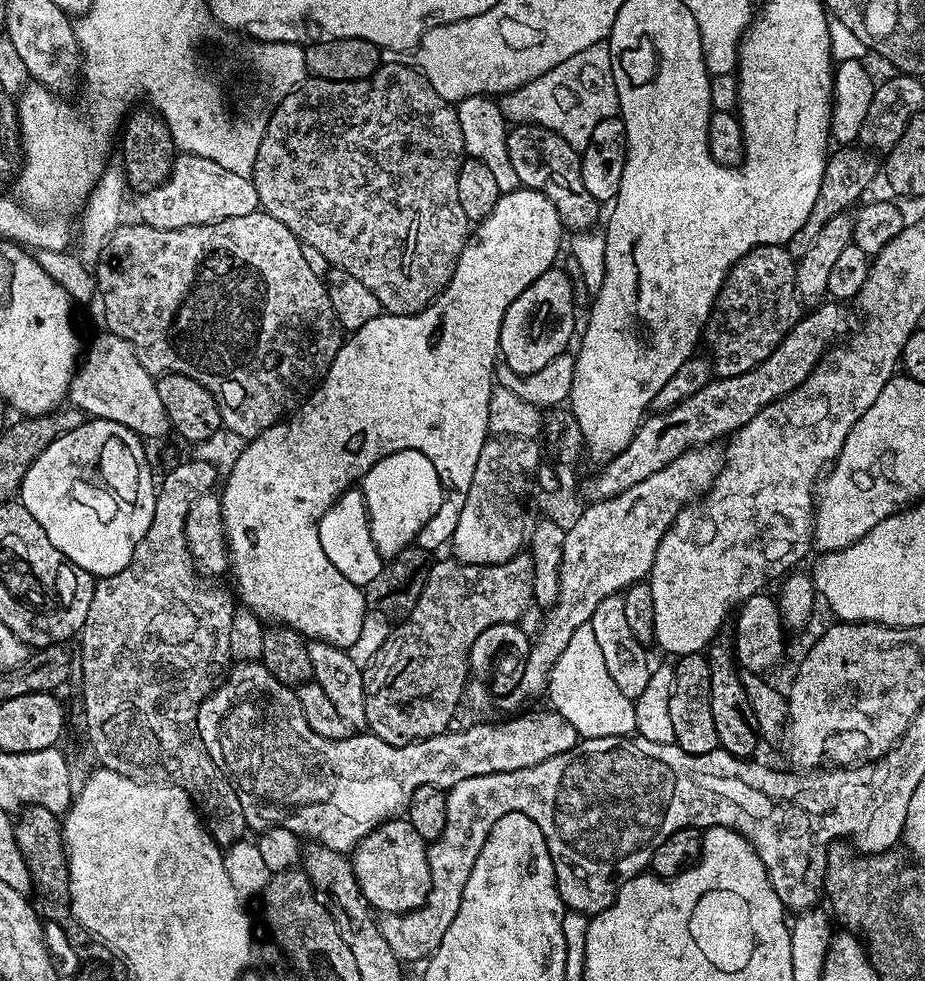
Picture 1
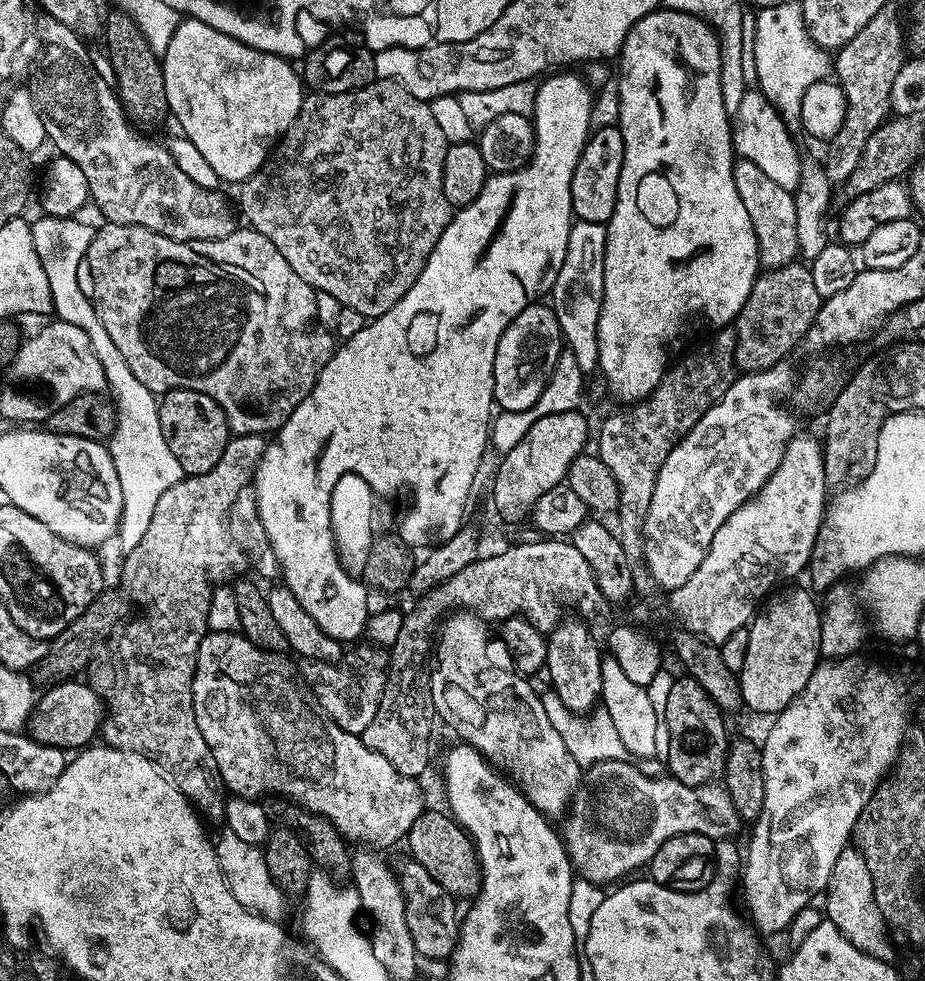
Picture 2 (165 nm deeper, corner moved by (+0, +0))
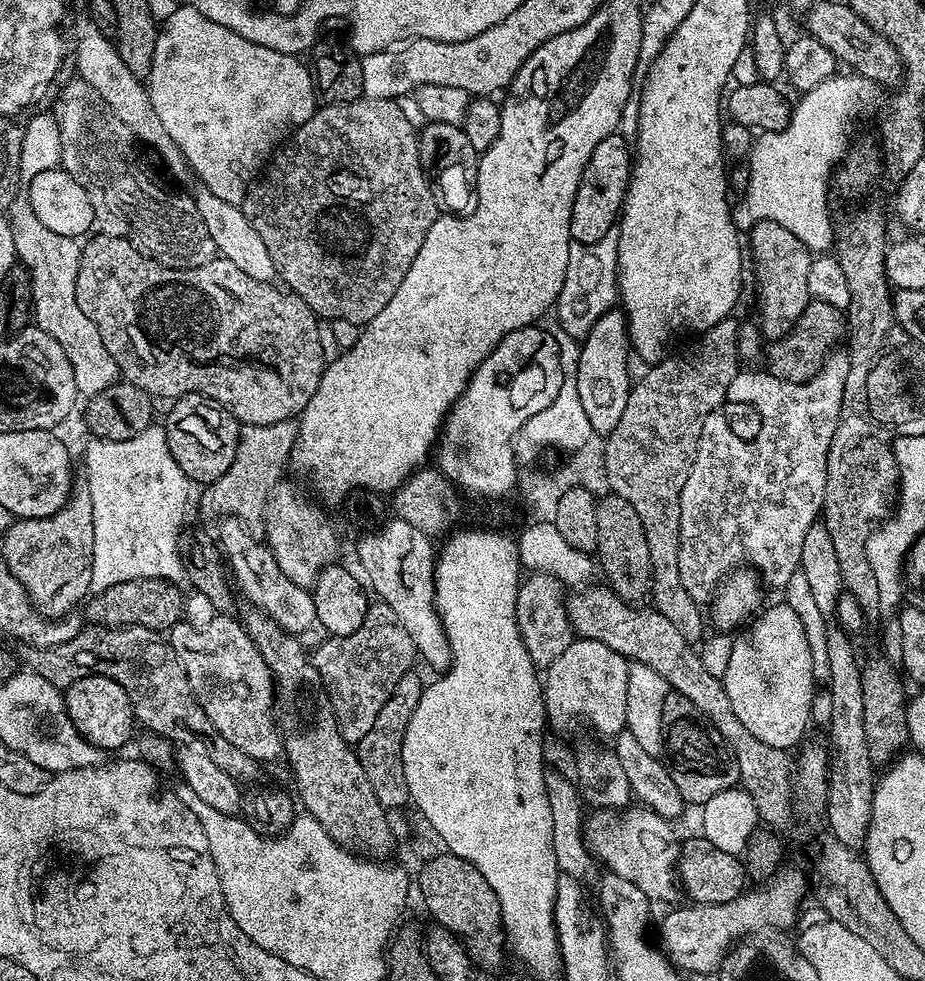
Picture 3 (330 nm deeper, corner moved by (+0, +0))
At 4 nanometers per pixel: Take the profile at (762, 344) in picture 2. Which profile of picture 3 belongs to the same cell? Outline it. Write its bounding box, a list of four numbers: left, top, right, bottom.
[766,299,846,384]

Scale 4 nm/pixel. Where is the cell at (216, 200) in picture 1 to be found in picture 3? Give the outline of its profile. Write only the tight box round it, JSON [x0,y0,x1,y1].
[54,78,217,268]

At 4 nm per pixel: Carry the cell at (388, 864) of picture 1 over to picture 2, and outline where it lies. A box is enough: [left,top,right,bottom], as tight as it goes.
[398,858,461,961]

